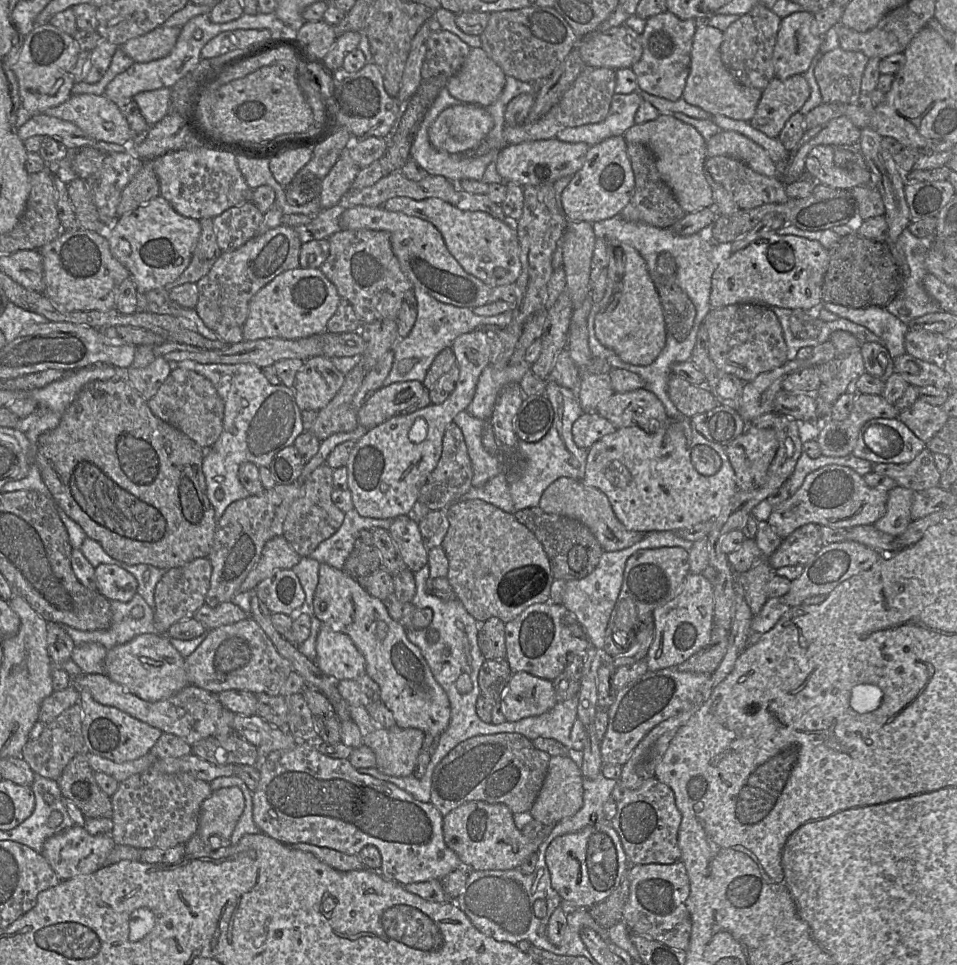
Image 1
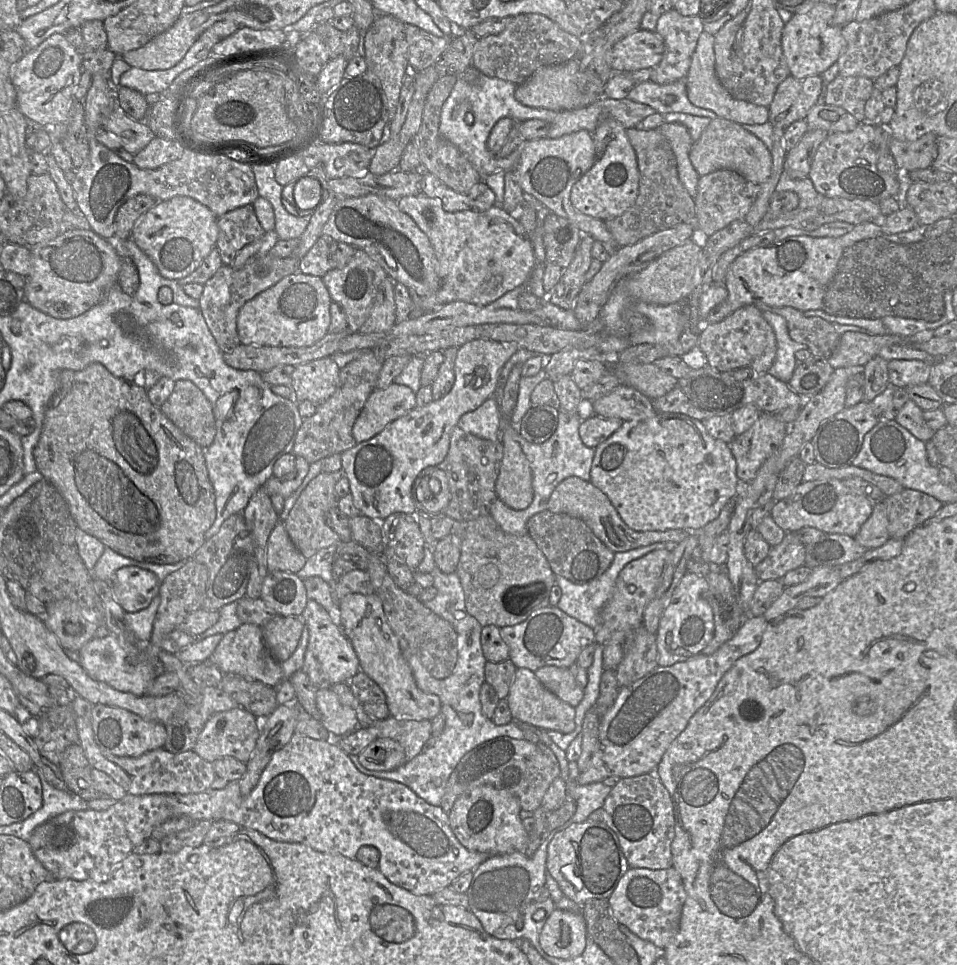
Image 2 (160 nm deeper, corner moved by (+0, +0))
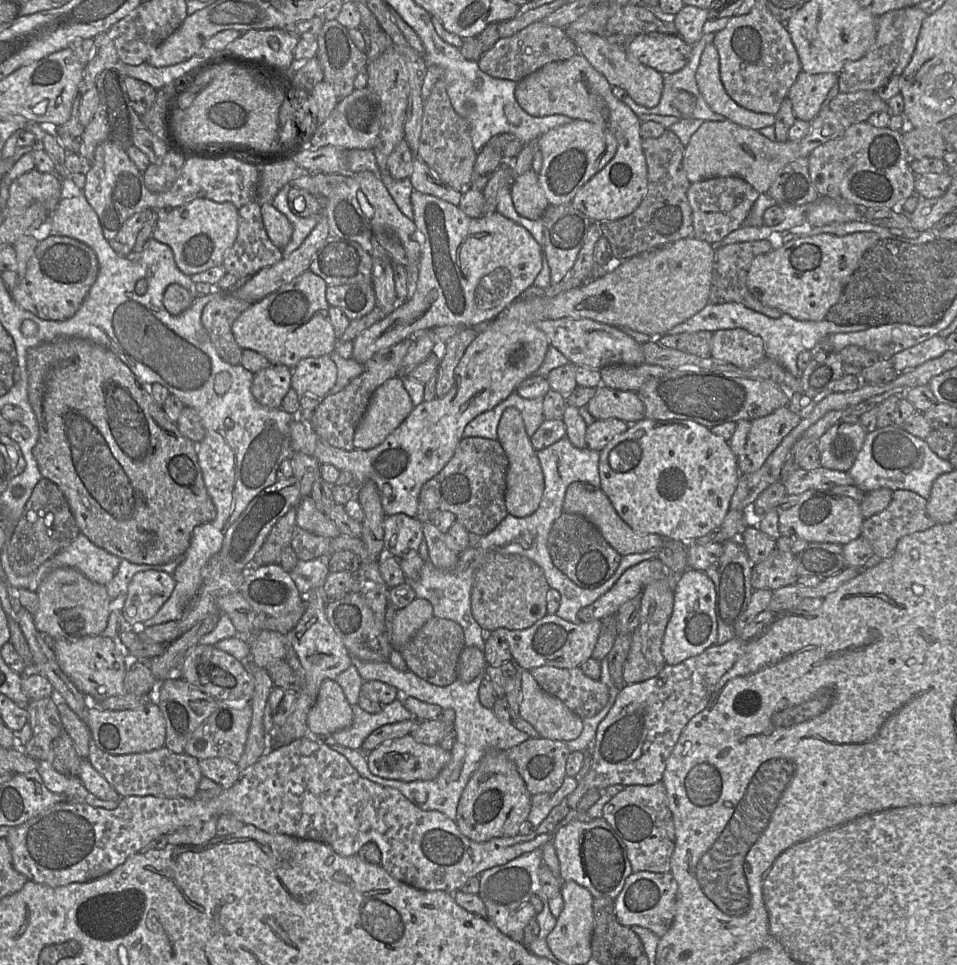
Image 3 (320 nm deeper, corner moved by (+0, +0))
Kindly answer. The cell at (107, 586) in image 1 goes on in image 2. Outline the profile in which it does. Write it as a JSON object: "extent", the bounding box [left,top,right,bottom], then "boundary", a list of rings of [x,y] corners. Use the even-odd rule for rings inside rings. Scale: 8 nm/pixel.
{"extent":[109,566,160,613],"boundary":[[[134,566],[118,569],[109,585],[115,601],[128,613],[147,608],[160,590],[154,573]]]}

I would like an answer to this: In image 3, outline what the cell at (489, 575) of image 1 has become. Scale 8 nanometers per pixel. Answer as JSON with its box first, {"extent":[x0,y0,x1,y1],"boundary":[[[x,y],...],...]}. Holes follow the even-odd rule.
{"extent":[471,553,550,633],"boundary":[[[488,553],[486,561],[477,569],[471,590],[471,610],[474,619],[486,633],[498,628],[526,629],[547,614],[550,586],[543,569],[531,559],[517,554]]]}

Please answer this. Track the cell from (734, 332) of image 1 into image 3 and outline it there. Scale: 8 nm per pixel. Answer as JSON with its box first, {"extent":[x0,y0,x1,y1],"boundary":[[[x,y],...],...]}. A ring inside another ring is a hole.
{"extent":[710,329,765,368],"boundary":[[[725,329],[713,333],[710,357],[741,368],[757,365],[765,357],[764,342],[745,329]]]}

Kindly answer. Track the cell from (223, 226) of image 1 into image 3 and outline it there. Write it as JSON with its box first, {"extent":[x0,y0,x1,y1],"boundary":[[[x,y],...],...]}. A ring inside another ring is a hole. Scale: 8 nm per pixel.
{"extent":[223,201,282,279],"boundary":[[[253,201],[239,208],[237,238],[223,258],[226,273],[247,279],[282,258],[282,249],[274,245],[266,232],[261,205]]]}

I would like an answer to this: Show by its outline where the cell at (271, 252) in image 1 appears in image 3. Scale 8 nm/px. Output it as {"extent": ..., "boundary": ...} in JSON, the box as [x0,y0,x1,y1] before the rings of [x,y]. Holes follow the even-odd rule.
{"extent":[201,292,251,365],"boundary":[[[220,292],[220,295],[215,297],[203,309],[201,321],[205,330],[207,331],[211,342],[216,348],[219,356],[231,365],[241,364],[242,348],[237,344],[233,333],[232,324],[235,319],[246,309],[250,307],[251,303],[239,299],[231,294],[231,292]]]}

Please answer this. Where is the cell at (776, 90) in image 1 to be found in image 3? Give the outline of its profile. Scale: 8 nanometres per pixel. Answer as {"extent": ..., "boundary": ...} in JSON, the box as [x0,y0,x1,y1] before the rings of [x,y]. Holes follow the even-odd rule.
{"extent":[787,72,838,123],"boundary":[[[800,72],[787,94],[797,120],[810,123],[819,114],[829,91],[838,83],[837,75]]]}

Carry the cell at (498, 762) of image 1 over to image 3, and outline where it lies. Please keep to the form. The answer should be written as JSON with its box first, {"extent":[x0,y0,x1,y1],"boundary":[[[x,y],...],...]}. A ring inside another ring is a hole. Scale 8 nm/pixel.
{"extent":[506,737,570,795],"boundary":[[[530,737],[506,750],[531,795],[552,795],[561,787],[570,753],[565,741],[543,737]]]}

